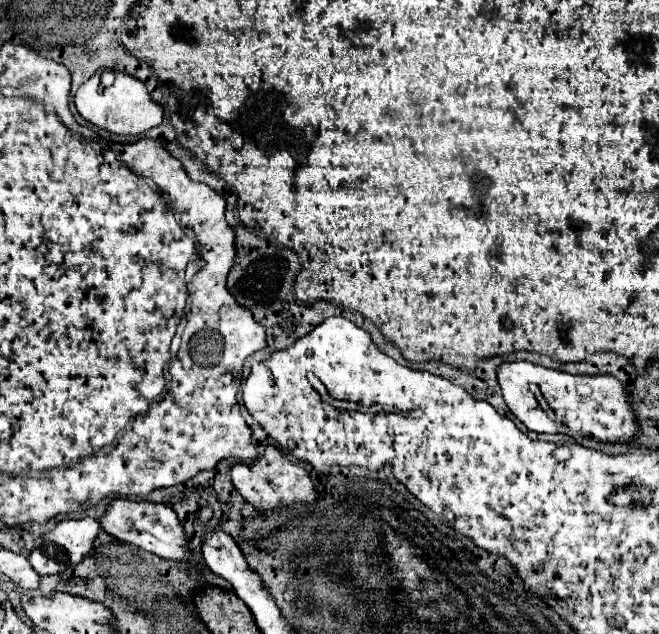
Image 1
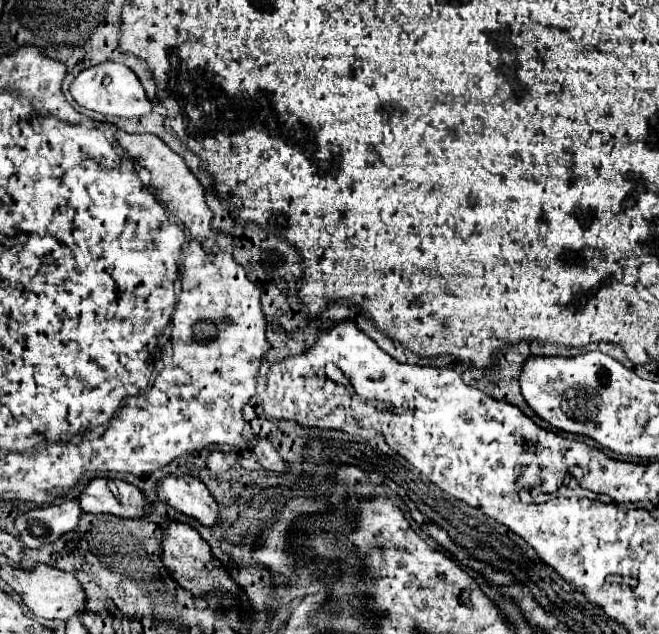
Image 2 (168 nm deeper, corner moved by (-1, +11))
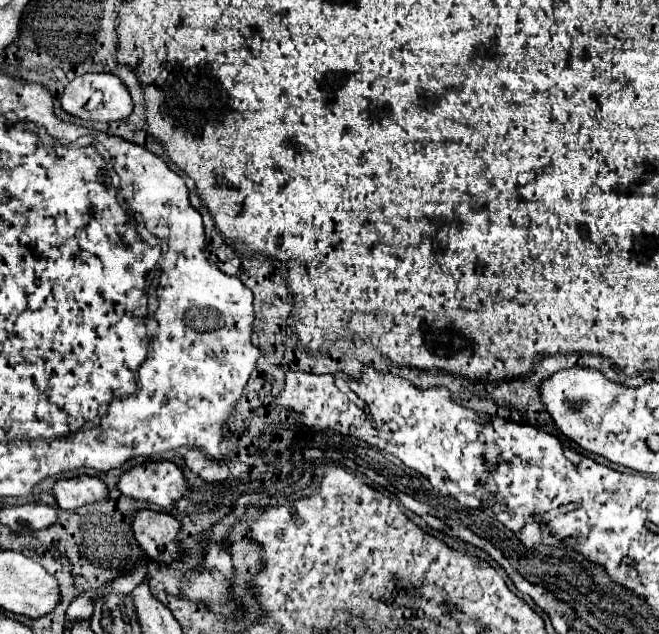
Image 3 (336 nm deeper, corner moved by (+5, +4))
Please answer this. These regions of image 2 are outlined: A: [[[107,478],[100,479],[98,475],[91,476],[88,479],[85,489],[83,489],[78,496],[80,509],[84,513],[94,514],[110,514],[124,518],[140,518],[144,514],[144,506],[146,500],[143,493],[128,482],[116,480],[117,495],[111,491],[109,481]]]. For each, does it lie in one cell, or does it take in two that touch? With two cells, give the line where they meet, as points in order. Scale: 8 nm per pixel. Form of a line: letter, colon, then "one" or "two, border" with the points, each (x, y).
A: one

